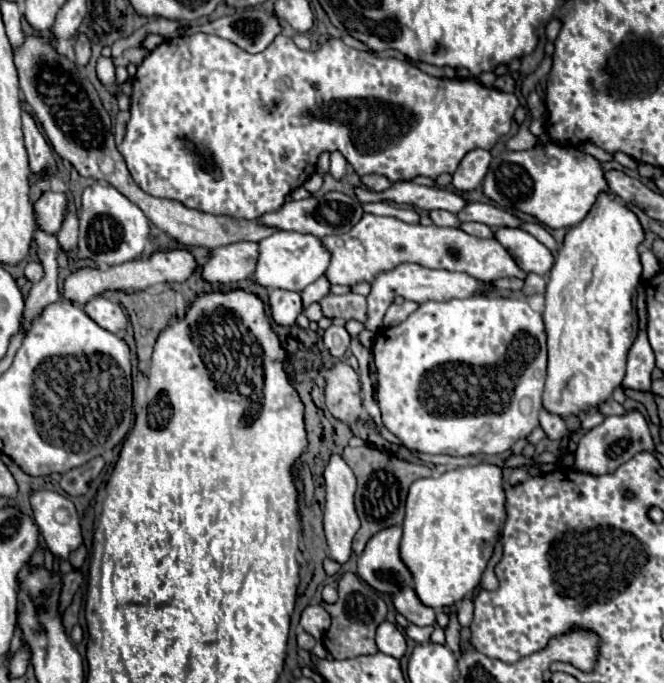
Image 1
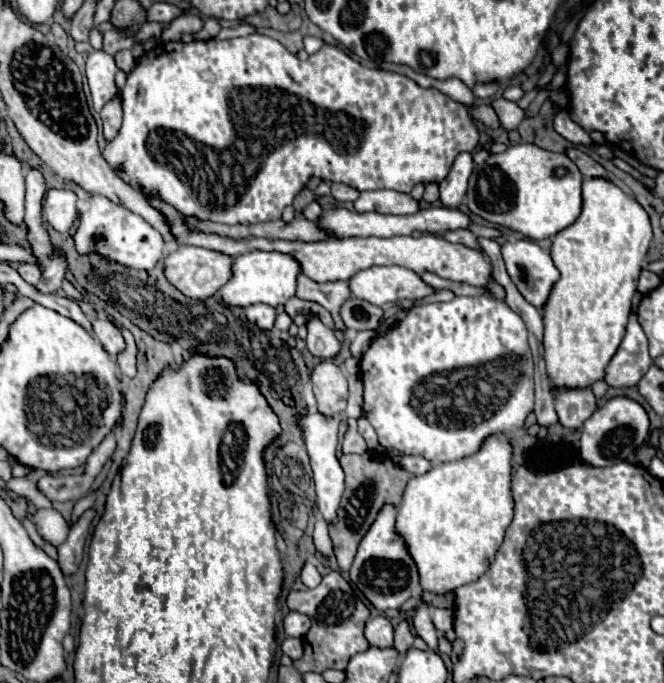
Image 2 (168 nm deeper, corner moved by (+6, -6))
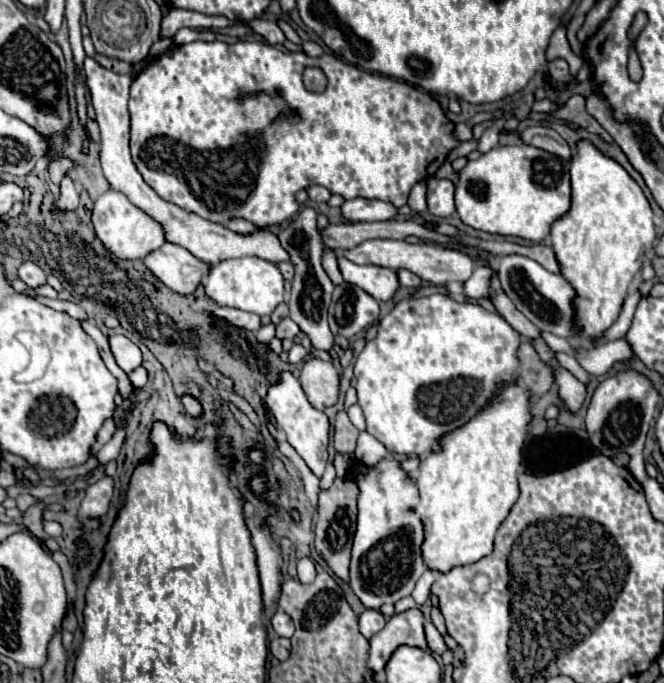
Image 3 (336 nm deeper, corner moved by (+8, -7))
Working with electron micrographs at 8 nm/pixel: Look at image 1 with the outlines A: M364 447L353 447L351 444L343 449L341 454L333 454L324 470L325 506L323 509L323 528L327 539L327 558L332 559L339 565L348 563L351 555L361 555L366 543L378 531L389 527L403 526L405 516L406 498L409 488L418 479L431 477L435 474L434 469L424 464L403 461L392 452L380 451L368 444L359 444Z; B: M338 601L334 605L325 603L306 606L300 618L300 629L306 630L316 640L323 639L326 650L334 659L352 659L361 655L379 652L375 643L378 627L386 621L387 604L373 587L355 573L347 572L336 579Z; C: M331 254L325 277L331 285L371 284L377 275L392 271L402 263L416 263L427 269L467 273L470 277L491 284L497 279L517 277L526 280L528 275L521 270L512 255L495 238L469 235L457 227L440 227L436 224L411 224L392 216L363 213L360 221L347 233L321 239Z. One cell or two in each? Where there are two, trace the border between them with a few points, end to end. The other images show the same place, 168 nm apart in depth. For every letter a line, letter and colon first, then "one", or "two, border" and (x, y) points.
A: two, border (341, 454), (356, 480), (354, 505), (360, 525), (353, 538), (353, 552)
B: two, border (321, 604), (330, 615), (330, 623), (323, 638)
C: one

